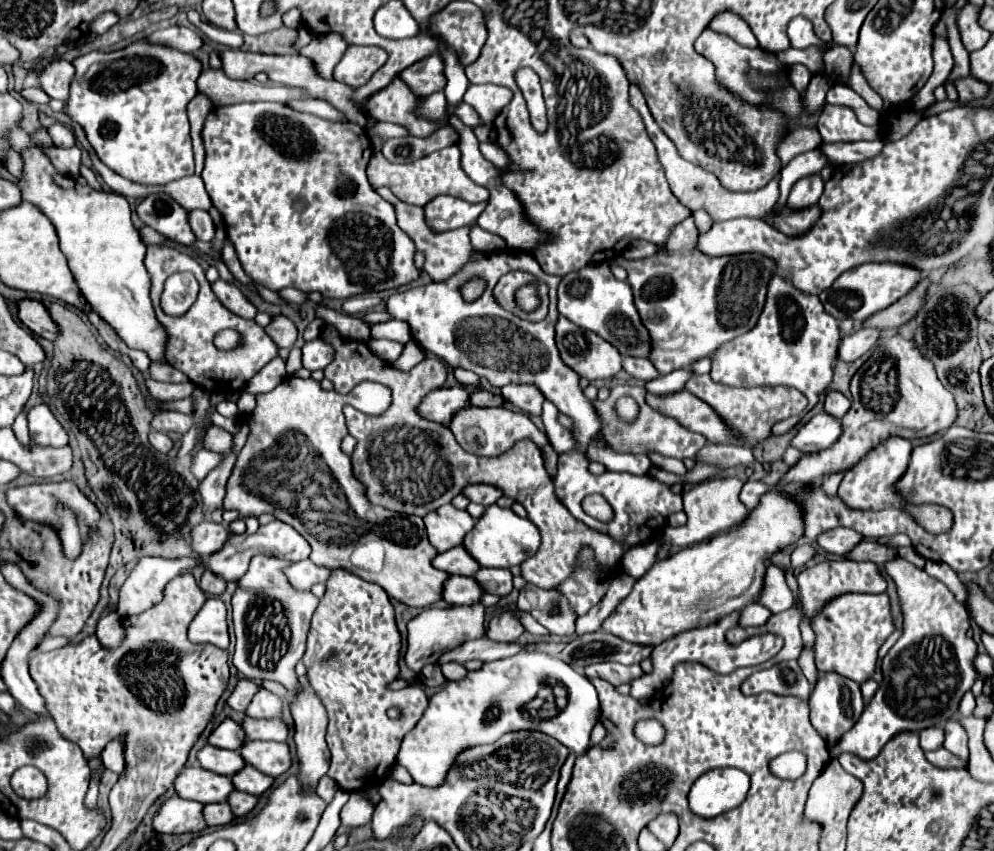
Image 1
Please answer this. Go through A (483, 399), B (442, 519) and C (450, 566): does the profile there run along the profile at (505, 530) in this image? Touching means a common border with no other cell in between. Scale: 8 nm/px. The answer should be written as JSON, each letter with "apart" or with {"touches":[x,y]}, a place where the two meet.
{"A":"apart","B":{"touches":[468,532]},"C":{"touches":[471,555]}}

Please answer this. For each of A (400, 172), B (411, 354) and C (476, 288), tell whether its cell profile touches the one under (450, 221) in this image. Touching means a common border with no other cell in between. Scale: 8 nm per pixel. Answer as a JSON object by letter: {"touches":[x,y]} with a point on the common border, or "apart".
{"A":{"touches":[456,197]},"B":"apart","C":"apart"}

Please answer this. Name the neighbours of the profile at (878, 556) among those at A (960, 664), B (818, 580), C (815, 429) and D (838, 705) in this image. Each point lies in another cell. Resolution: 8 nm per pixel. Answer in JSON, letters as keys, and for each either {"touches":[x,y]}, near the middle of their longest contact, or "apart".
{"A":{"touches":[888,560]},"B":{"touches":[862,561]},"C":"apart","D":"apart"}

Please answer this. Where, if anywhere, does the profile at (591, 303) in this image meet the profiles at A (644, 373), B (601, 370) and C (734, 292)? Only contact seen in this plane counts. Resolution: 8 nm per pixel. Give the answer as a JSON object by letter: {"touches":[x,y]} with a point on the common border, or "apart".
{"A":{"touches":[635,356]},"B":{"touches":[593,332]},"C":{"touches":[639,317]}}

